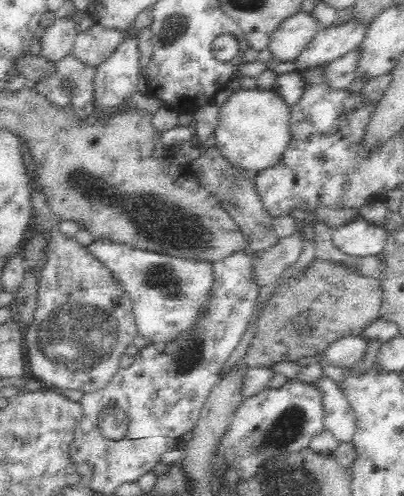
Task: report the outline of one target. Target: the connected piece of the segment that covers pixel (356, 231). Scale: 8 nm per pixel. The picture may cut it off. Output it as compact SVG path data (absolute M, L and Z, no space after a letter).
M360 216L338 226L332 232L332 241L341 252L352 256L377 256L387 242L388 232L382 225L370 223Z

